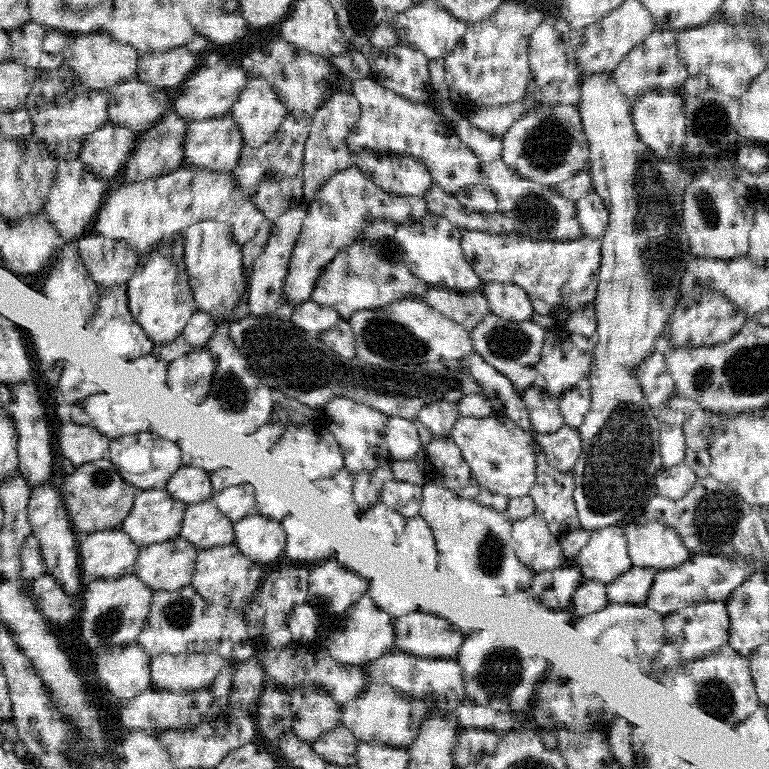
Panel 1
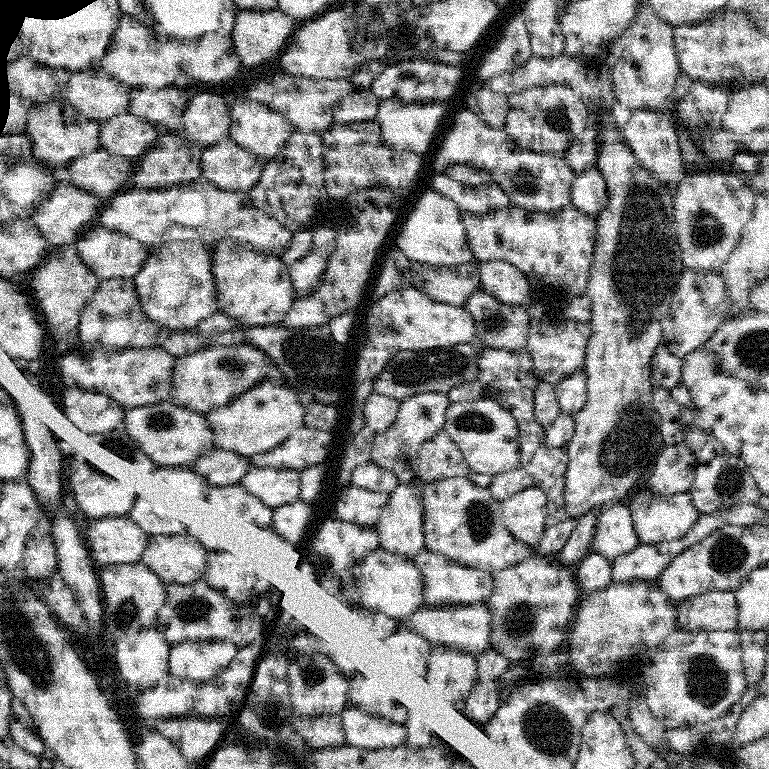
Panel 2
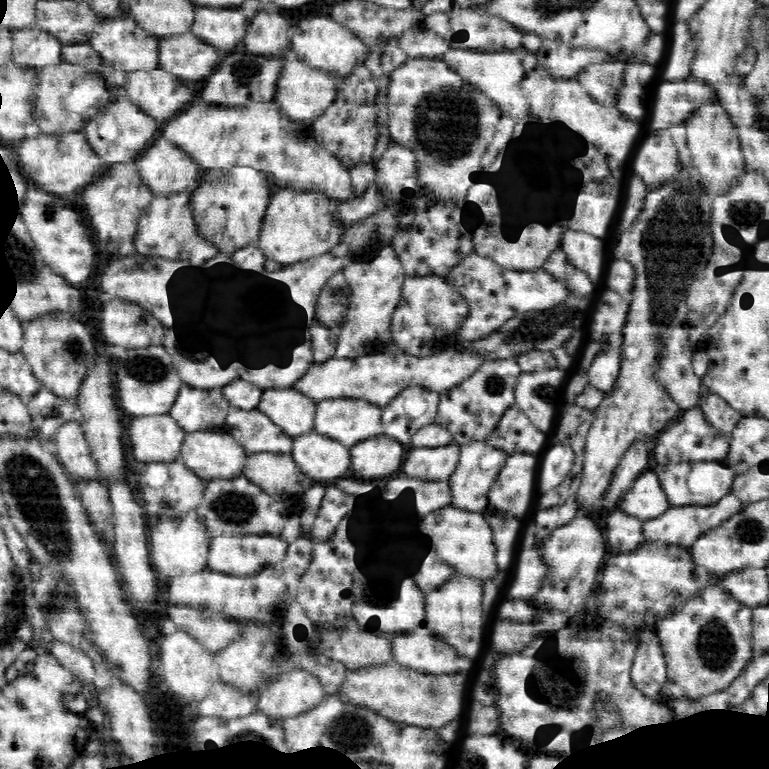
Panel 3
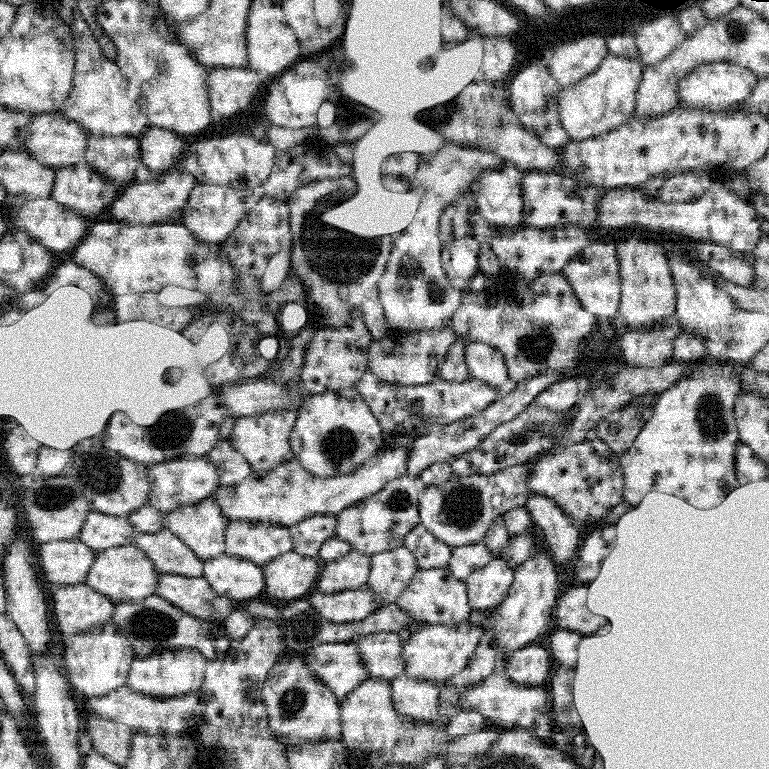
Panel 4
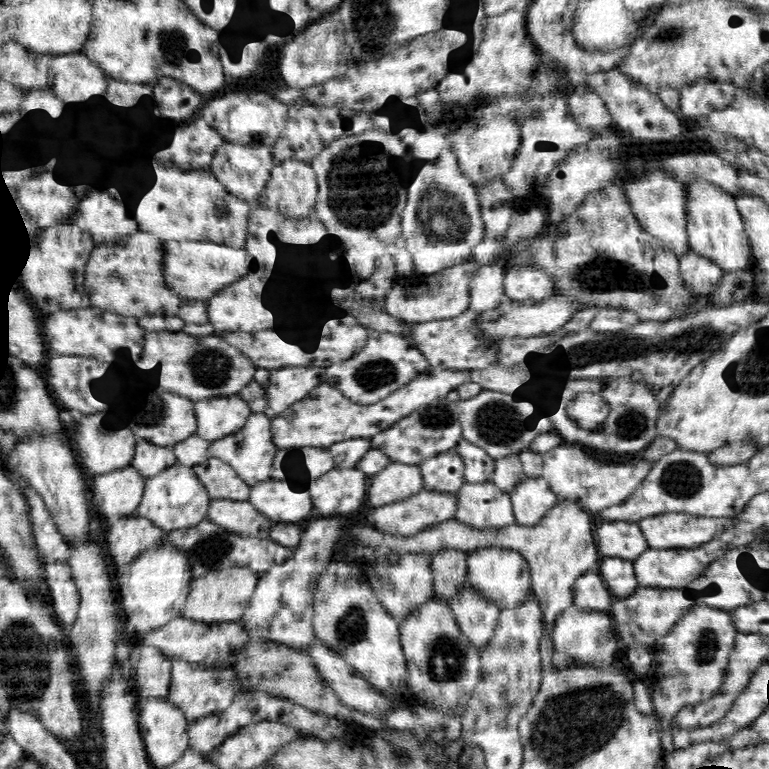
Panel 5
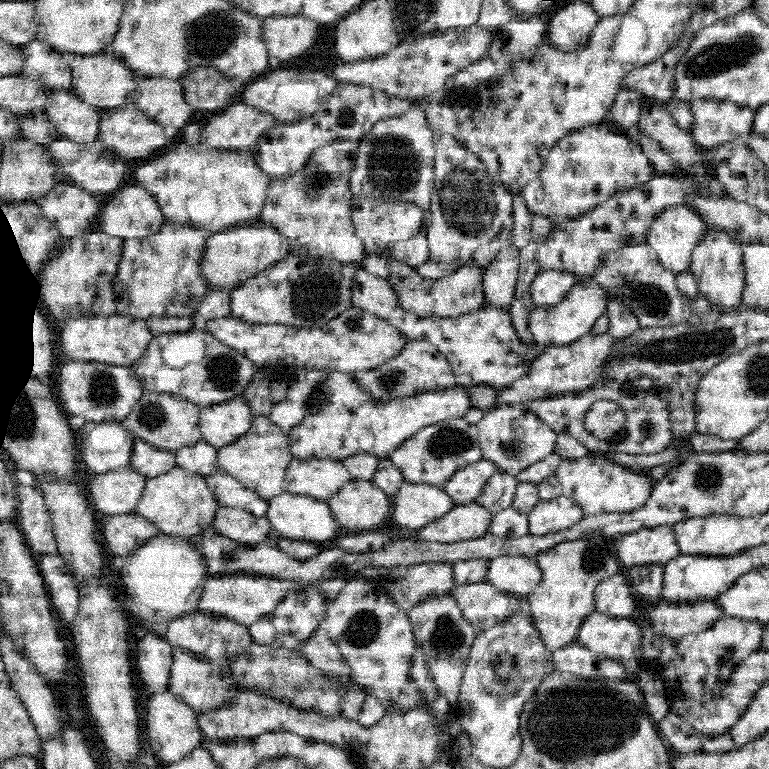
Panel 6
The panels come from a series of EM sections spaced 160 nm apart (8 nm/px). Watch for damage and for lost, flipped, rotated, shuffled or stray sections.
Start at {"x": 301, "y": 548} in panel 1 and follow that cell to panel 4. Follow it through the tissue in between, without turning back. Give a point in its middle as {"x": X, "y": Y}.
{"x": 291, "y": 576}

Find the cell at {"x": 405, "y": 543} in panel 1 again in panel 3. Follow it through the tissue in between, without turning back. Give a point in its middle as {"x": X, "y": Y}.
{"x": 480, "y": 462}

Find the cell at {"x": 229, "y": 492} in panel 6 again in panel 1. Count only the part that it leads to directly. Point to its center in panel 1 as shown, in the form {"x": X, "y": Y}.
{"x": 203, "y": 524}

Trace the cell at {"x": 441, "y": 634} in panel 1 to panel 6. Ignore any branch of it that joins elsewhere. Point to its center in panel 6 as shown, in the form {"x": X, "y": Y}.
{"x": 517, "y": 575}

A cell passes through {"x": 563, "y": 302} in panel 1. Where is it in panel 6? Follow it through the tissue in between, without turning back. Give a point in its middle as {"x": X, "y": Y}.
{"x": 635, "y": 275}

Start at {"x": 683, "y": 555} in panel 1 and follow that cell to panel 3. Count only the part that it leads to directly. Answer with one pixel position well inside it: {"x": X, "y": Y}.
{"x": 704, "y": 483}

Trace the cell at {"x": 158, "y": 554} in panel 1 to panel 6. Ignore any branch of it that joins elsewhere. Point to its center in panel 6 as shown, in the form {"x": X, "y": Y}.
{"x": 179, "y": 503}

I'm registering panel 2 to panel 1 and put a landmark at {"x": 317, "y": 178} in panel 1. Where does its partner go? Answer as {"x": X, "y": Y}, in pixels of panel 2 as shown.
{"x": 339, "y": 200}

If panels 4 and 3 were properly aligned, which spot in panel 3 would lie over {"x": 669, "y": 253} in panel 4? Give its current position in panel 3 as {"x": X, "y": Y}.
{"x": 749, "y": 136}

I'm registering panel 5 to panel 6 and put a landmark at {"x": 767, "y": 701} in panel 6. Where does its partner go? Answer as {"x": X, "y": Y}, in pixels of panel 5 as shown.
{"x": 760, "y": 673}

